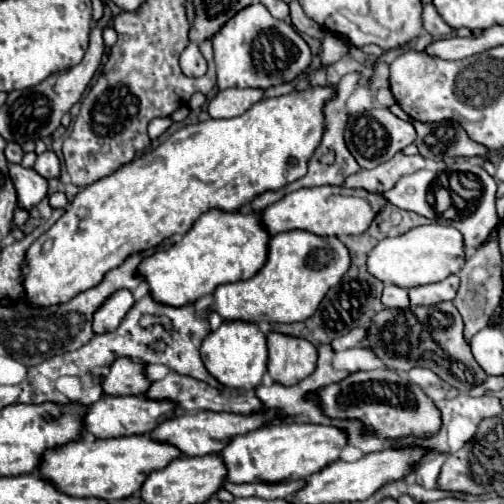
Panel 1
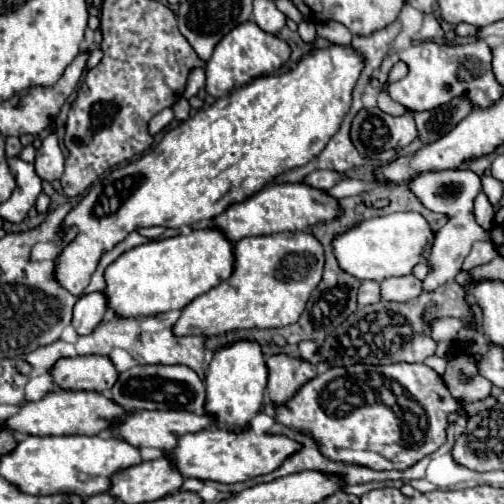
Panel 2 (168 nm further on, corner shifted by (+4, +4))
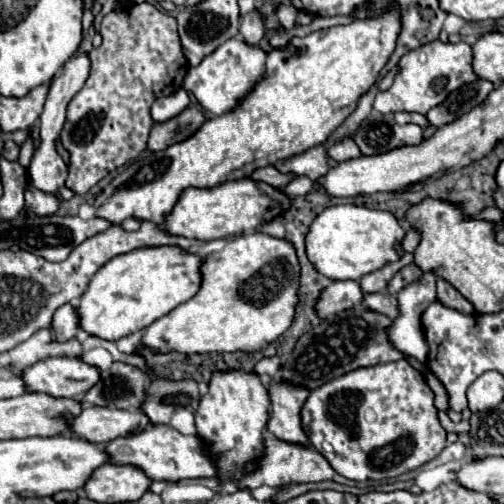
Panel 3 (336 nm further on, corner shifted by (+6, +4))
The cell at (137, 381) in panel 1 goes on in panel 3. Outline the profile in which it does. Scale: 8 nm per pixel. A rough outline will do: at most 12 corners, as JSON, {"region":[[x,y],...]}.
{"region":[[69,356],[23,372],[29,392],[83,400],[99,368]]}

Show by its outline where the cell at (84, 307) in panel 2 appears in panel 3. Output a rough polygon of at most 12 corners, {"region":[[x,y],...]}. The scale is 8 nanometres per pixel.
{"region":[[57,308],[53,316],[55,340],[65,342],[77,336],[77,308]]}

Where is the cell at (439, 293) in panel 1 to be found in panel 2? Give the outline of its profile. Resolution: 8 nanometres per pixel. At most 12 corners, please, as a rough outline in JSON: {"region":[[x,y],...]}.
{"region":[[411,274],[379,282],[381,298],[407,302],[421,294]]}

